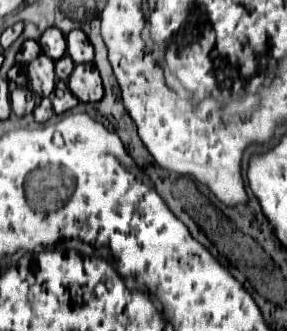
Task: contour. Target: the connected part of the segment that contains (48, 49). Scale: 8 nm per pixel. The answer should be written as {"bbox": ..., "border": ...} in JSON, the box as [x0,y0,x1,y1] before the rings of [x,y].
{"bbox":[39,27,67,61],"border":[[[49,27],[41,39],[39,39],[39,45],[43,49],[43,53],[47,57],[51,57],[53,61],[61,59],[65,55],[65,49],[67,49],[67,41],[65,41],[65,35],[57,29],[57,27]]]}

